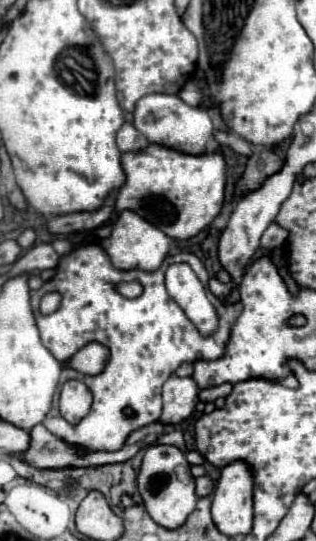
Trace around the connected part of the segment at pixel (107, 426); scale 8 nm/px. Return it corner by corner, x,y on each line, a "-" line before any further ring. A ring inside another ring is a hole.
84,244
72,250
70,254
66,254
64,258
60,258
56,266
56,276
44,282
40,290
32,290
30,302
32,302
32,310
34,310
36,326
40,330
42,344
54,354
56,360
60,362
68,360
70,356
76,354
76,350
80,350
88,342
102,342
110,348
110,360
102,374
86,376
72,368
64,368
60,374
60,384
72,378
88,384
94,396
88,416
84,416
78,424
66,422
60,410
56,408
58,406
58,398
56,398
50,414
42,422
48,432
58,436
66,444
76,446
80,454
100,452
100,450
104,452
120,450
130,432
156,422
162,414
162,384
166,382
166,378
170,378
172,372
176,372
176,368
182,362
196,362
202,358
218,360
226,352
232,324
242,312
240,300
236,300
234,296
226,296
220,302
220,298
216,298
208,290
208,272
194,254
168,256
162,268
156,272
142,272
142,270
122,272
122,270
112,268
110,258
100,244
-
174,262
186,262
192,266
196,276
204,284
210,302
218,310
218,316
220,316
218,330
206,338
200,336
200,332
188,320
184,310
166,294
164,270
-
132,280
138,280
144,288
144,292
138,298
128,300
114,290
118,282
132,282
-
46,292
60,292
62,304
54,314
42,316
38,310
38,304
-
126,406
136,410
134,418
128,418
122,412

